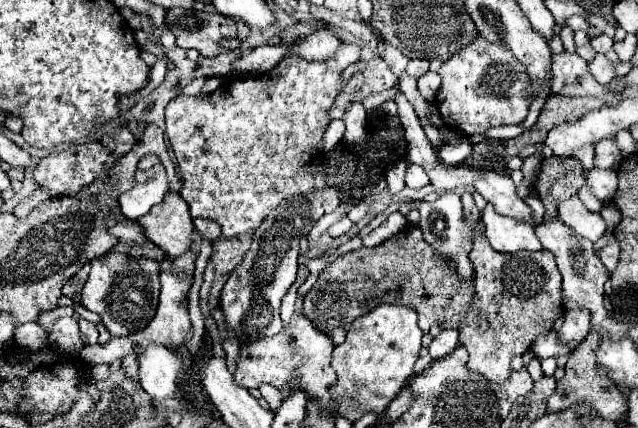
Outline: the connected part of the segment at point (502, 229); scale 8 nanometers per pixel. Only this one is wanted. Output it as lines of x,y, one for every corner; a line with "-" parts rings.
486,204
480,220
484,222
486,238
496,252
518,252
518,250
542,250
534,228
526,222
500,216
494,212
492,204

